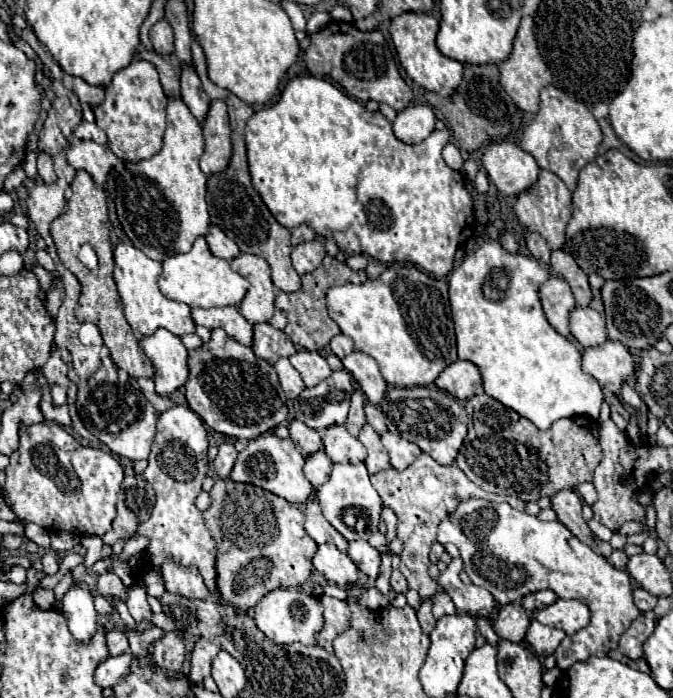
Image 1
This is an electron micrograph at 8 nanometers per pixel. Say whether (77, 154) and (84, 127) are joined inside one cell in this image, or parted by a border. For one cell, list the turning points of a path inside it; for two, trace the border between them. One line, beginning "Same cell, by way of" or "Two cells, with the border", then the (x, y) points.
Two cells, with the border (74, 139), (95, 141), (96, 143), (101, 143), (102, 145), (107, 144)

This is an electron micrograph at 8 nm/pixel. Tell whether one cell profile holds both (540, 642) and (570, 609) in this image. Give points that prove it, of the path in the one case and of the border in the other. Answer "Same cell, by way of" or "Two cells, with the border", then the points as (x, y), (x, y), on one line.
Two cells, with the border (531, 618), (537, 619), (544, 625), (562, 629), (567, 636)

